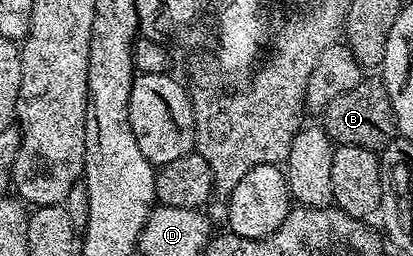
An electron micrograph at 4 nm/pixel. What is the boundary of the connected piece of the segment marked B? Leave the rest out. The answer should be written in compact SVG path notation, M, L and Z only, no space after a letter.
M365 76L356 87L337 96L321 114L321 124L336 145L382 151L397 136L395 113L388 90L380 77Z

